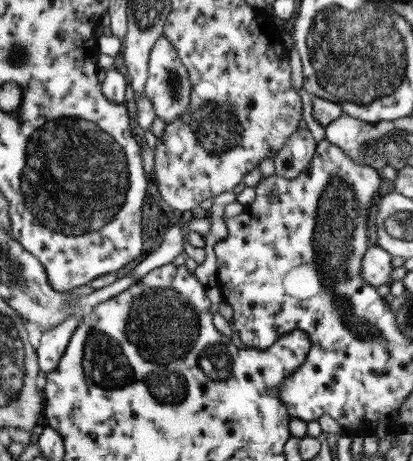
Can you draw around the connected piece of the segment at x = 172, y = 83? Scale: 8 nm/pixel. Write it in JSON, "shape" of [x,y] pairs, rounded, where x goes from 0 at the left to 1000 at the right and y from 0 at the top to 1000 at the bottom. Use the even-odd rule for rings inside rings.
{"shape":[[[400,74],[385,82],[366,111],[361,161],[354,178],[354,206],[366,221],[375,223],[383,256],[407,271],[458,234],[467,184],[462,184],[455,148],[441,137],[431,108]]]}

